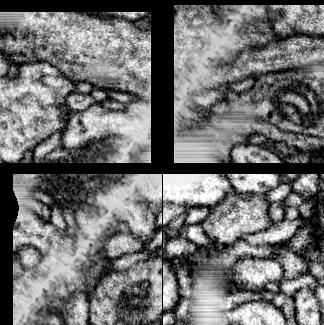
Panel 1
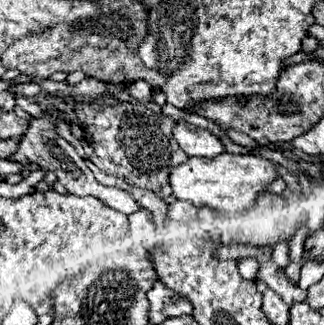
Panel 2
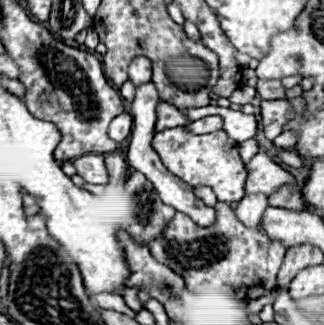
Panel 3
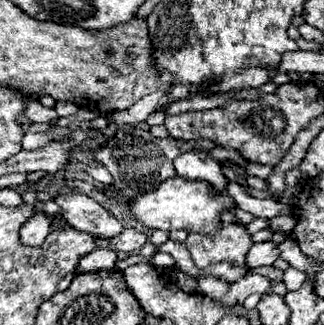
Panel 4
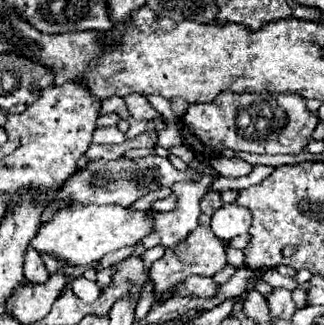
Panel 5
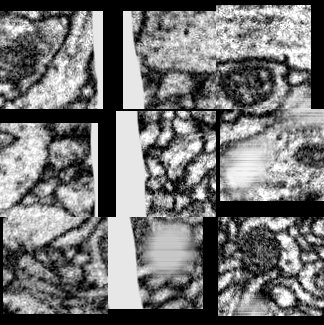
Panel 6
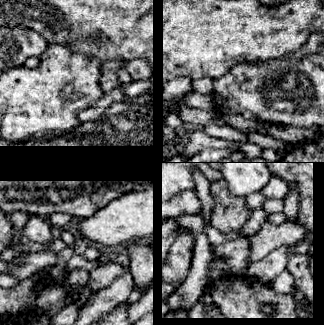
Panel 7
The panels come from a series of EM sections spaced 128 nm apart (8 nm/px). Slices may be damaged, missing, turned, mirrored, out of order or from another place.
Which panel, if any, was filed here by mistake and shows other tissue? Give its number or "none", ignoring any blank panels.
3

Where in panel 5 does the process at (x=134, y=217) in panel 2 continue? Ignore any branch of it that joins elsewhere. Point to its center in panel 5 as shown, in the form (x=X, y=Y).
(x=173, y=228)

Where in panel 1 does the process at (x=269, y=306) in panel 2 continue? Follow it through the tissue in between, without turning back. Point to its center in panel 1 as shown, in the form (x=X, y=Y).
(x=309, y=316)

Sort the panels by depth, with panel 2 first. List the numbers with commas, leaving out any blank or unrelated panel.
2, 4, 1, 7, 5, 6

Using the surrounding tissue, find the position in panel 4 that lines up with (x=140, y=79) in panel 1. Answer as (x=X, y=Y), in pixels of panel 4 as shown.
(x=111, y=93)

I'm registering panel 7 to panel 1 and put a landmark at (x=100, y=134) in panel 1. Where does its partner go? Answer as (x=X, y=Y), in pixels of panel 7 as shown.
(x=114, y=112)

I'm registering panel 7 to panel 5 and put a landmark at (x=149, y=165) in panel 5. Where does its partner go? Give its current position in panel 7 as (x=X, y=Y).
(x=173, y=136)

